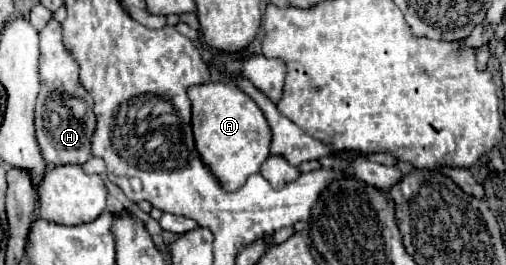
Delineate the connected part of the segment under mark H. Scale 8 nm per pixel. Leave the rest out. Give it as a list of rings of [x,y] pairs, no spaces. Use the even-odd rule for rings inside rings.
[[[51,19],[39,33],[41,57],[39,75],[41,91],[35,109],[35,131],[47,165],[83,165],[91,157],[91,135],[95,131],[95,115],[91,111],[91,97],[79,85],[79,67],[63,47],[61,25]]]

